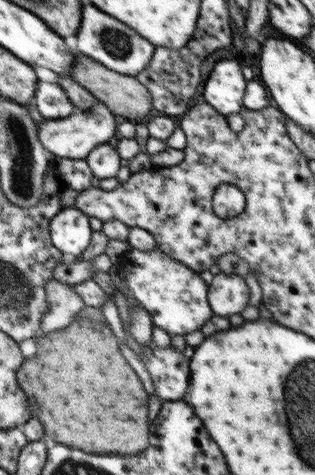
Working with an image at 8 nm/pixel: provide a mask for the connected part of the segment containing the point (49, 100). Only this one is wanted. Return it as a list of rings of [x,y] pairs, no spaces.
[[[40,82],[37,90],[35,106],[44,119],[67,118],[76,111],[67,92],[60,87],[60,84]]]

